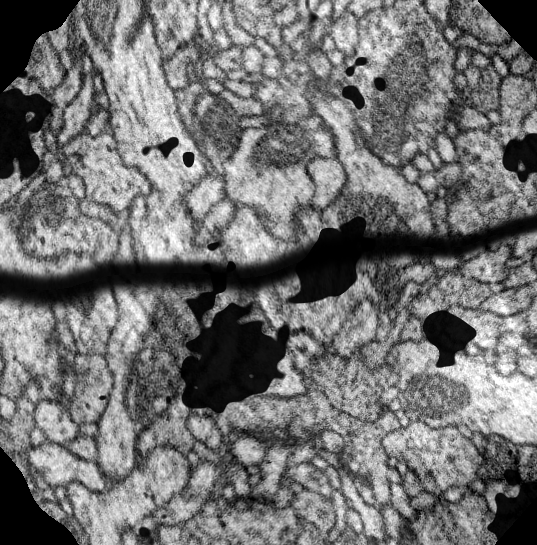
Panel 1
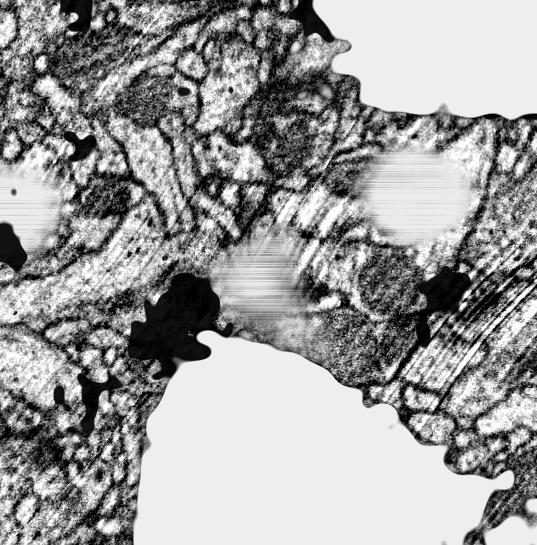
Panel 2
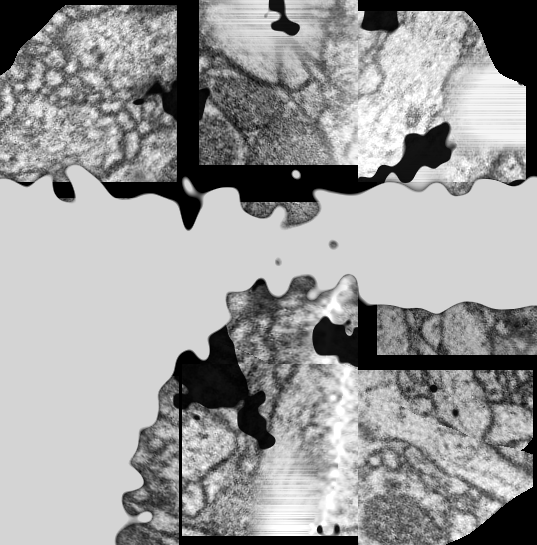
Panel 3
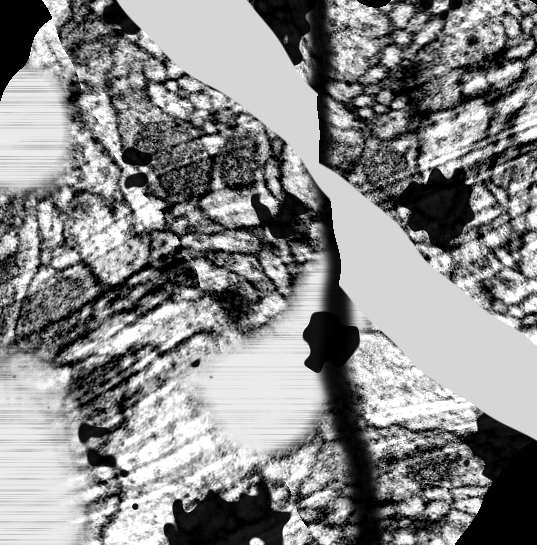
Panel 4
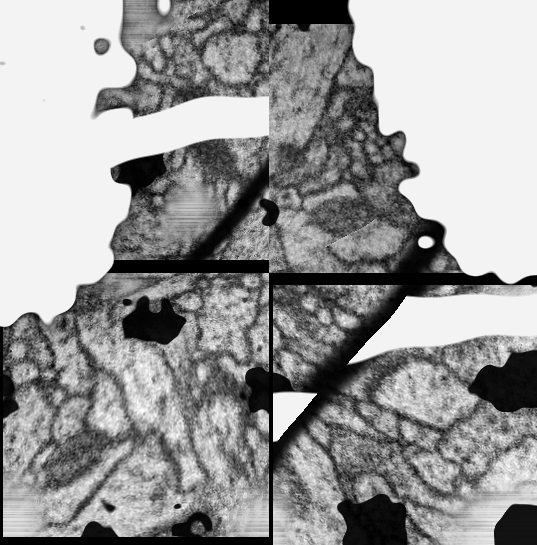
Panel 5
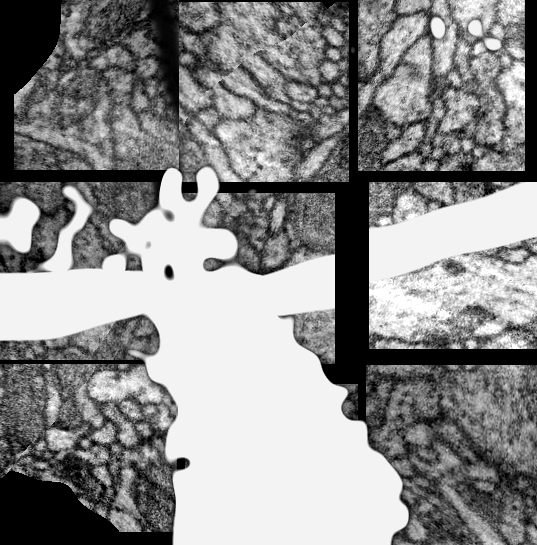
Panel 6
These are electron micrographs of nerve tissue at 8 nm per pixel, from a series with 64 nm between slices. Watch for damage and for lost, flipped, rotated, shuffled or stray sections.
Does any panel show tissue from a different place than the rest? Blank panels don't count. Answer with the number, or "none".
none

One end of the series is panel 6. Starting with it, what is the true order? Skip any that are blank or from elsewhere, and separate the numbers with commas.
6, 4, 3, 2, 5, 1

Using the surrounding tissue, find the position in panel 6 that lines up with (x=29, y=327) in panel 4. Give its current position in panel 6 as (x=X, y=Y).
(x=70, y=382)

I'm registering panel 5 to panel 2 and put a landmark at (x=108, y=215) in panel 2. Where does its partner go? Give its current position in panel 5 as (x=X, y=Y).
(x=84, y=475)

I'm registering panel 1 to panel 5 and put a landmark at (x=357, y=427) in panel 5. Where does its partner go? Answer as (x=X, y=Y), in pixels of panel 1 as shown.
(x=429, y=289)

